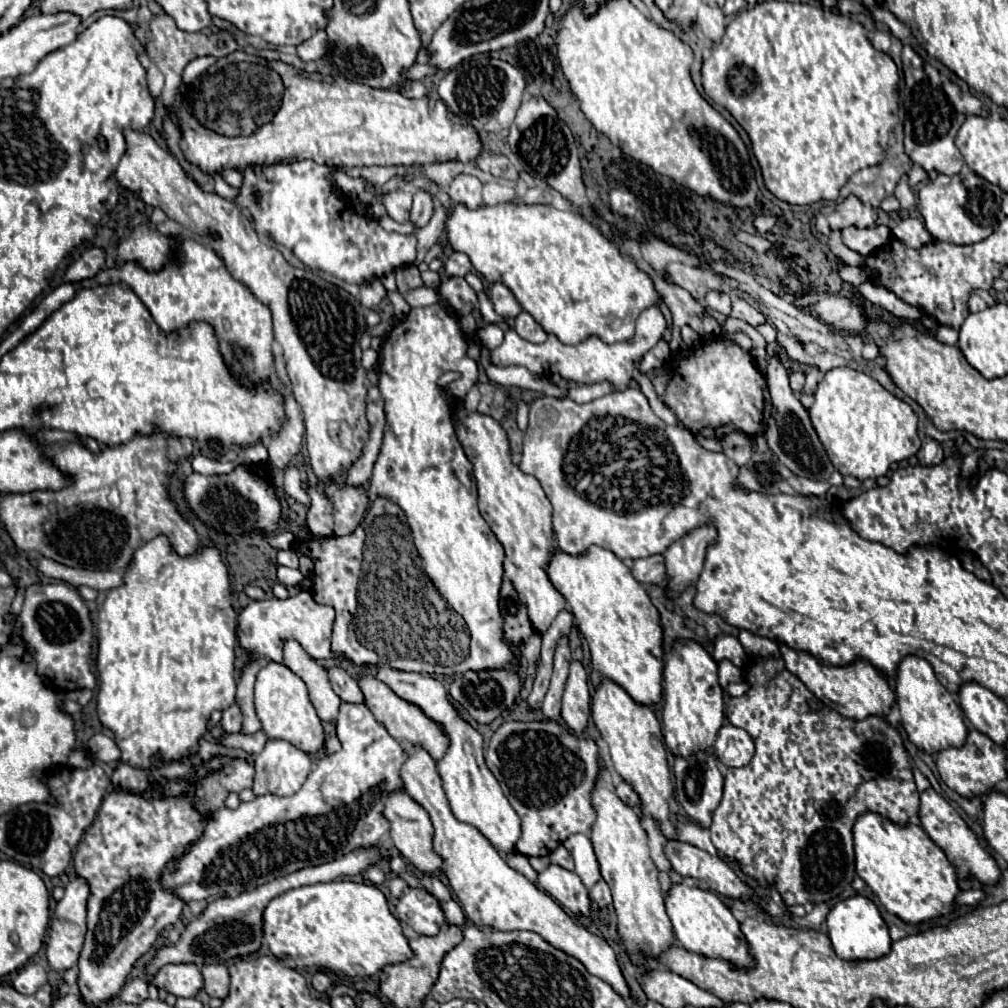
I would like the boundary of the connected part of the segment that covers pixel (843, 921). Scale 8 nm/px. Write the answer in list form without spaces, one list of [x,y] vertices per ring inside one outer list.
[[[853,895],[853,897],[837,903],[827,915],[827,925],[829,925],[829,939],[833,943],[833,949],[841,959],[871,961],[871,959],[879,959],[879,957],[887,955],[891,951],[889,929],[881,917],[877,905],[863,895]]]

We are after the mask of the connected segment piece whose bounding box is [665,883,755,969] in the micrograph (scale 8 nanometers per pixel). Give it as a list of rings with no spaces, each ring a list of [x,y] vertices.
[[[685,883],[673,885],[665,897],[667,915],[673,923],[675,939],[679,945],[695,955],[713,957],[729,961],[735,969],[753,969],[755,957],[749,953],[749,945],[745,935],[741,933],[739,921],[733,917],[729,907],[725,907],[713,891],[705,891],[699,887],[687,887]]]

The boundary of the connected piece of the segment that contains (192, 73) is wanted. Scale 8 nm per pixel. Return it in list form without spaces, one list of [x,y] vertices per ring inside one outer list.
[[[195,59],[193,63],[189,63],[189,67],[185,67],[185,71],[183,71],[183,85],[191,85],[213,63],[215,63],[215,59]]]

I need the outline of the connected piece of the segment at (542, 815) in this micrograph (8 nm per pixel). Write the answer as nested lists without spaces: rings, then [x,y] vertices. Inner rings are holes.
[[[505,721],[491,737],[489,747],[485,751],[485,763],[489,771],[499,781],[507,799],[511,799],[513,809],[521,817],[521,841],[517,851],[521,855],[549,855],[557,849],[569,835],[573,833],[589,833],[595,823],[595,809],[591,803],[591,793],[595,789],[595,781],[599,775],[599,747],[593,739],[583,739],[567,729],[563,729],[557,721]]]

